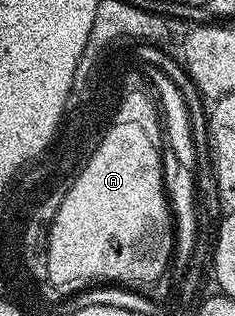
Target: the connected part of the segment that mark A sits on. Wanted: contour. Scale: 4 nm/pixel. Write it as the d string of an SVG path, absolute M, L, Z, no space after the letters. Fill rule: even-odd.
M132 95L128 101L124 102L121 114L116 114L111 118L111 122L105 130L105 135L101 143L93 151L93 155L86 161L85 166L76 175L73 184L59 209L55 213L53 223L49 226L49 248L47 249L47 280L48 286L69 287L72 283L85 285L88 279L99 279L95 281L112 281L117 285L137 285L133 283L153 283L156 279L161 279L165 275L165 270L169 271L174 253L174 217L171 214L170 202L166 194L166 176L161 175L161 145L163 149L163 127L159 122L158 109L150 108L150 101L142 98L142 95Z

